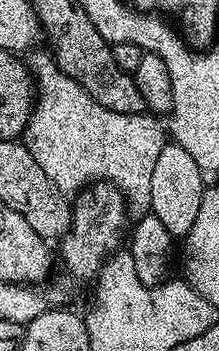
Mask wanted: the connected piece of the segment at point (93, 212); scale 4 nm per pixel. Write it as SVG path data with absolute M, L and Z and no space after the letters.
M94 182L78 194L72 202L72 207L73 222L69 232L59 241L59 261L60 264L61 261L65 264L65 273L71 280L92 282L101 272L101 266L110 253L118 252L126 240L127 226L131 221L127 212L127 201L121 190L112 182Z

